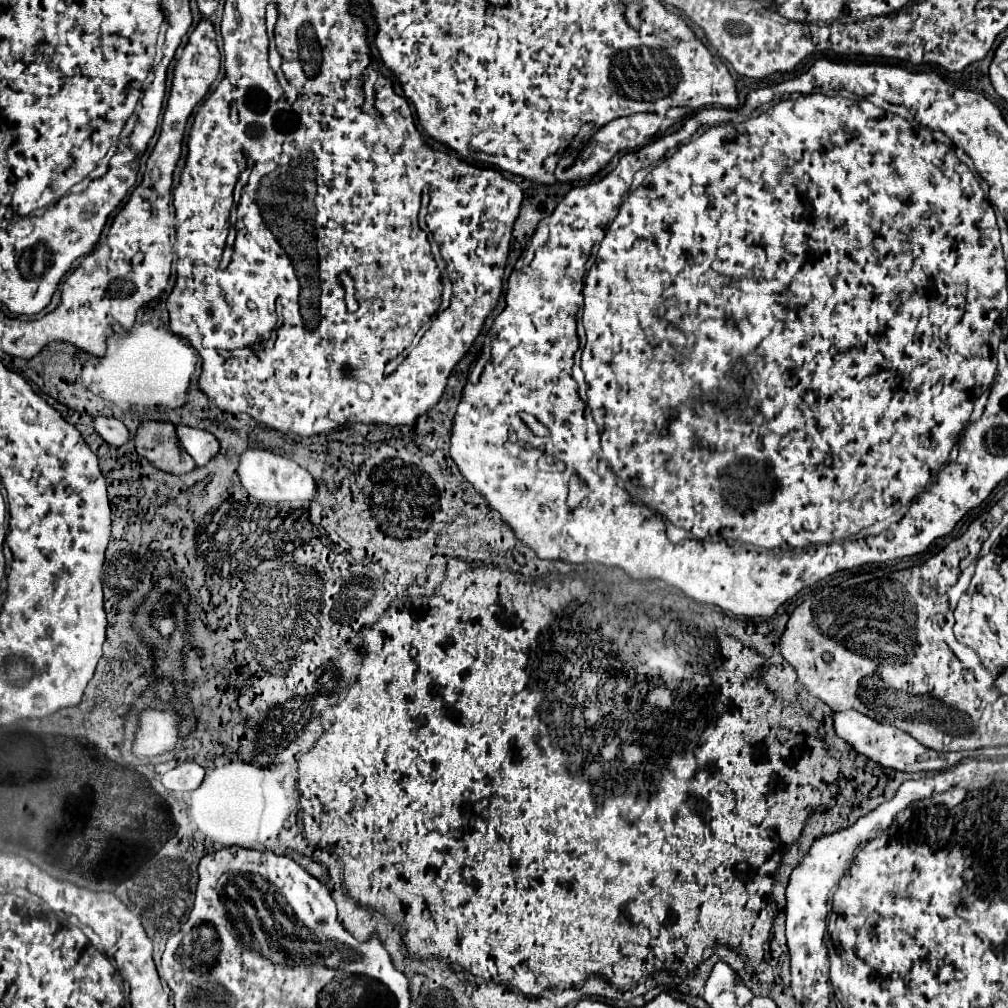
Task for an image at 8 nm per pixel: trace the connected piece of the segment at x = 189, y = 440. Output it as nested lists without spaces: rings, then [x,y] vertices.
[[[179,425],[177,437],[179,437],[181,445],[185,447],[185,451],[195,459],[195,463],[199,467],[207,465],[213,457],[217,457],[221,453],[221,443],[209,431]]]

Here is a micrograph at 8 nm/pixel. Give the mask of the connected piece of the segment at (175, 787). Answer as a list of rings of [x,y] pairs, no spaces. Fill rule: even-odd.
[[[187,761],[171,771],[167,771],[161,777],[161,783],[169,789],[169,791],[195,791],[195,787],[199,787],[199,783],[203,781],[205,769],[193,761]]]

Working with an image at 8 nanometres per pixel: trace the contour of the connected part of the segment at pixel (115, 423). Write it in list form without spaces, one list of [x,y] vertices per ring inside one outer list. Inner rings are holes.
[[[97,417],[95,419],[95,431],[109,443],[109,445],[125,445],[131,439],[129,429],[119,419],[109,417]]]

